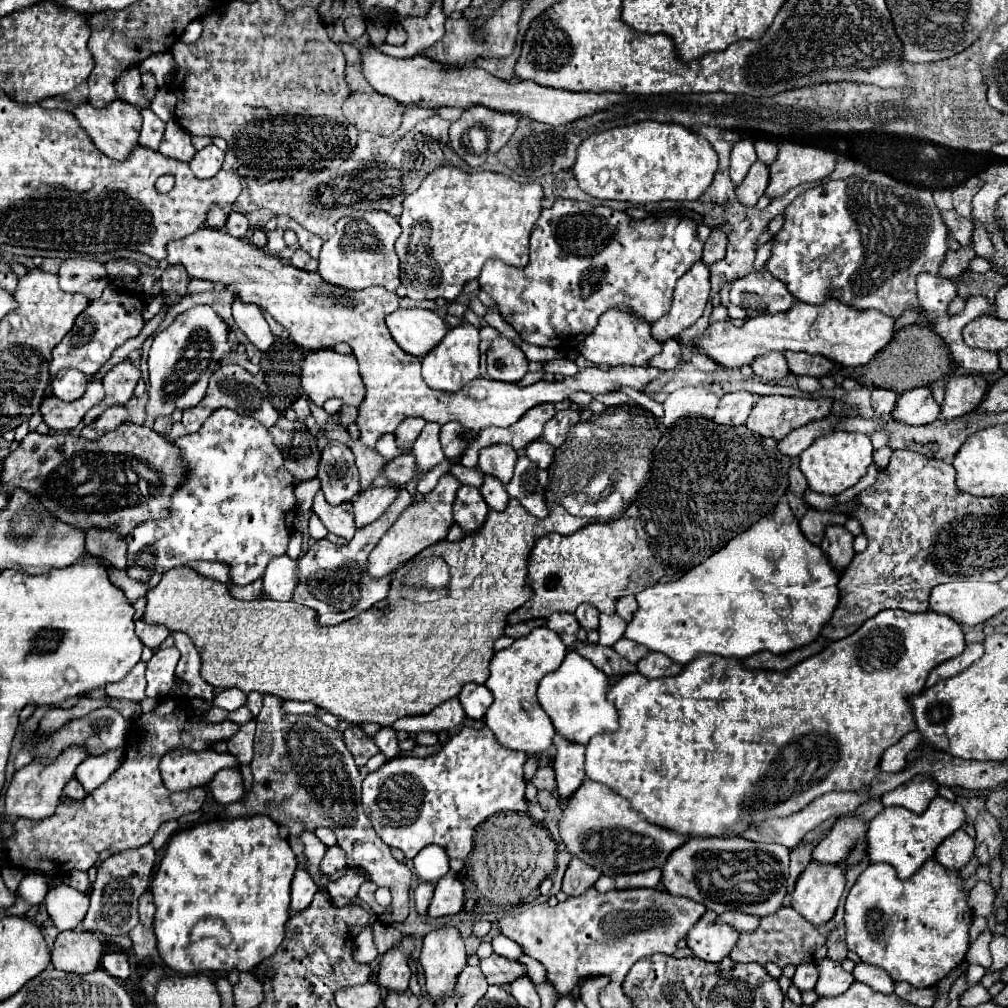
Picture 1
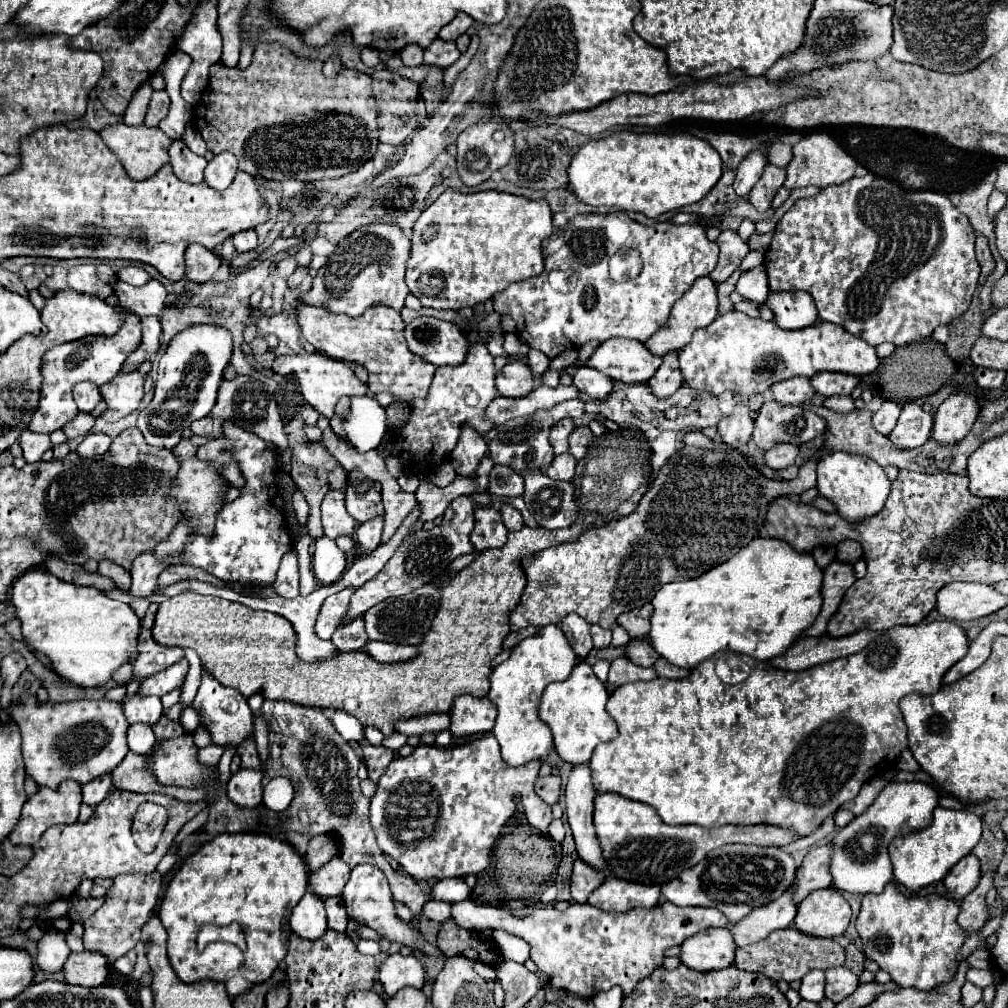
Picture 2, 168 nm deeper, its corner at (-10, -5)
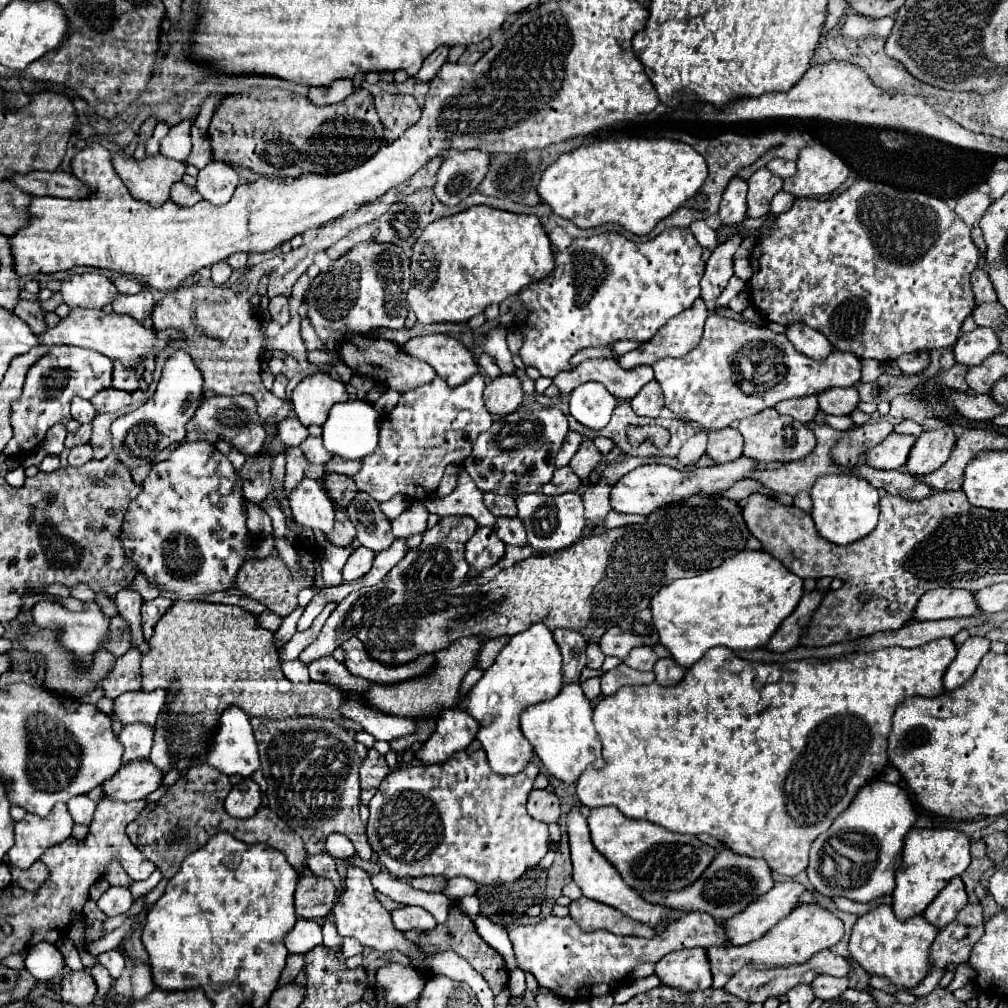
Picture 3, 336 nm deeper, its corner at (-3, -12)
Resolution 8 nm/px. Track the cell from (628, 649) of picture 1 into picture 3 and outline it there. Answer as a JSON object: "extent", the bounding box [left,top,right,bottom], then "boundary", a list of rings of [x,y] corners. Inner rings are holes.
{"extent":[626,646,656,670],"boundary":[[[640,646],[636,650],[632,650],[632,654],[628,654],[626,658],[626,664],[634,670],[652,670],[654,664],[656,664],[656,654],[652,648],[648,646]]]}

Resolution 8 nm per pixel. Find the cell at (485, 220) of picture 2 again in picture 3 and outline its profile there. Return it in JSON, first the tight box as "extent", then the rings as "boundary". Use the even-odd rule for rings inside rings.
{"extent":[408,206,554,324],"boundary":[[[472,206],[460,214],[428,224],[412,250],[412,286],[408,290],[408,306],[422,324],[468,322],[472,316],[484,312],[486,306],[504,302],[554,270],[552,246],[540,220],[536,216],[512,214],[490,206]]]}

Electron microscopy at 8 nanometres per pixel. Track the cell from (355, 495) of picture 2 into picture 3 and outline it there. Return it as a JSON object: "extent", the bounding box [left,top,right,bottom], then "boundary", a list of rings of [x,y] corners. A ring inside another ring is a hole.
{"extent":[346,492,396,552],"boundary":[[[358,492],[356,500],[346,508],[346,512],[358,530],[358,540],[362,546],[374,552],[382,552],[396,540],[390,528],[390,520],[384,516],[372,496]]]}

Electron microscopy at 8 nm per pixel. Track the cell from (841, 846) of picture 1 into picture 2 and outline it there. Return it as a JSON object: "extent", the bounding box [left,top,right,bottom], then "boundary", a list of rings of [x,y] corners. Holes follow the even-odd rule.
{"extent":[795,843,831,903],"boundary":[[[831,843],[811,849],[809,855],[803,859],[799,873],[795,877],[795,883],[797,883],[795,901],[797,903],[803,901],[813,889],[823,889],[831,885],[829,859],[831,859]]]}

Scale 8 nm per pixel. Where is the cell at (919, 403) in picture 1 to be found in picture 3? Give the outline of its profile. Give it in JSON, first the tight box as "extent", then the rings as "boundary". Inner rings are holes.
{"extent":[866,432,914,470],"boundary":[[[892,432],[886,440],[866,452],[866,464],[878,470],[900,470],[900,466],[904,466],[904,462],[908,460],[914,442],[914,436]]]}

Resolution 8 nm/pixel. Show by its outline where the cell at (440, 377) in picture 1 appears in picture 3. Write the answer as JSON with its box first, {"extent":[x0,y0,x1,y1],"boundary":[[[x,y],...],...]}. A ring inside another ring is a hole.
{"extent":[354,374,492,502],"boundary":[[[476,374],[476,378],[450,388],[442,378],[434,378],[432,384],[418,386],[416,390],[408,390],[400,394],[400,402],[394,410],[382,414],[380,418],[380,438],[378,448],[368,458],[362,458],[362,470],[354,476],[354,482],[360,492],[370,494],[376,502],[390,500],[394,494],[404,494],[410,500],[424,500],[426,496],[438,490],[444,468],[448,464],[462,464],[472,450],[472,442],[480,432],[492,426],[492,416],[484,408],[482,392],[484,392],[484,376]]]}

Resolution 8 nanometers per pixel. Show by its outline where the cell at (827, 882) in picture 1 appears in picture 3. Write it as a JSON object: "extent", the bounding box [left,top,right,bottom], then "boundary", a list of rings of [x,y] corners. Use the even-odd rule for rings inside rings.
{"extent":[706,904,844,988],"boundary":[[[802,904],[796,906],[784,920],[780,920],[772,930],[766,932],[760,940],[754,940],[752,944],[744,946],[712,946],[706,950],[710,968],[712,968],[712,988],[722,988],[732,974],[736,974],[744,966],[754,966],[758,970],[774,968],[774,966],[790,966],[790,964],[802,964],[810,956],[814,956],[820,950],[826,950],[834,946],[844,936],[842,922],[828,910],[816,906],[816,904]]]}

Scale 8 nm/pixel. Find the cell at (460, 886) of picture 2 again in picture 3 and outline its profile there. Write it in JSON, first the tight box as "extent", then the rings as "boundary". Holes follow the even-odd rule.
{"extent":[444,878,478,900],"boundary":[[[450,878],[444,890],[448,898],[456,898],[456,900],[464,896],[476,896],[476,892],[478,892],[478,884],[472,882],[470,878]]]}

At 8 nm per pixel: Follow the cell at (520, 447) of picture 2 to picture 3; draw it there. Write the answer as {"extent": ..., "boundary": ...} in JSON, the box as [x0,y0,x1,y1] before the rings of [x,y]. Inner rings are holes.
{"extent":[464,408,568,498],"boundary":[[[538,408],[538,410],[516,410],[492,424],[490,430],[480,434],[472,446],[472,454],[466,458],[464,468],[468,470],[470,478],[476,482],[480,492],[494,492],[502,496],[518,498],[520,494],[540,492],[540,486],[552,480],[554,474],[554,460],[556,454],[568,434],[568,420],[558,408]]]}

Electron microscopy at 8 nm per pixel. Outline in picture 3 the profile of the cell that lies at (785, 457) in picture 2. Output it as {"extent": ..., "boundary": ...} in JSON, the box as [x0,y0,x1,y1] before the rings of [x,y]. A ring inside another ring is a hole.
{"extent":[610,456,754,514],"boundary":[[[740,456],[734,462],[728,464],[718,464],[718,466],[708,466],[708,468],[696,468],[696,470],[676,470],[670,466],[640,466],[626,474],[620,482],[612,486],[610,494],[610,506],[618,514],[652,514],[664,506],[672,506],[676,502],[682,502],[684,498],[690,498],[692,494],[716,494],[718,490],[730,488],[736,480],[746,478],[754,470],[754,460]]]}

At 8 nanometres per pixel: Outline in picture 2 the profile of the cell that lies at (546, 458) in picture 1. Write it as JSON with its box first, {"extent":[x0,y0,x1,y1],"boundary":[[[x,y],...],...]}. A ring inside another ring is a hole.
{"extent":[547,453,575,481],"boundary":[[[569,453],[563,455],[555,455],[555,459],[551,461],[551,467],[547,467],[547,475],[551,479],[559,479],[559,481],[571,481],[575,475],[575,457]]]}

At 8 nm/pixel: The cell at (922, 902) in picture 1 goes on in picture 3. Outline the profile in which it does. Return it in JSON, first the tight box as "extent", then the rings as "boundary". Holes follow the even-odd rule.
{"extent":[848,904,938,988],"boundary":[[[882,904],[856,920],[850,934],[848,950],[850,950],[850,958],[856,960],[868,974],[884,976],[900,988],[914,988],[928,974],[928,968],[930,968],[928,950],[936,934],[938,934],[938,928],[928,924],[924,916],[914,916],[900,922],[894,916],[892,908]]]}

